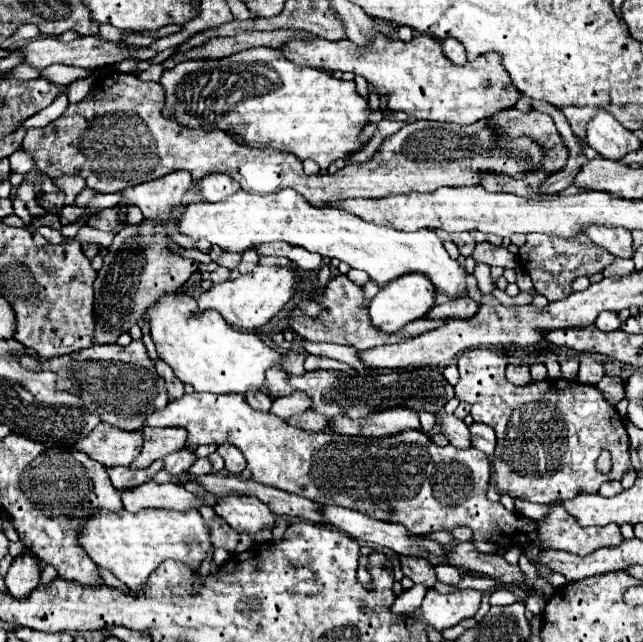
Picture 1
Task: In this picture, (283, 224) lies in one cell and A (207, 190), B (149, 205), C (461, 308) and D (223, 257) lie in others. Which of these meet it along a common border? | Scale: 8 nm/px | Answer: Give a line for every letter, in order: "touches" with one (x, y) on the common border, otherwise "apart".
A: touches (222, 199)
B: touches (184, 233)
C: touches (458, 299)
D: touches (226, 249)

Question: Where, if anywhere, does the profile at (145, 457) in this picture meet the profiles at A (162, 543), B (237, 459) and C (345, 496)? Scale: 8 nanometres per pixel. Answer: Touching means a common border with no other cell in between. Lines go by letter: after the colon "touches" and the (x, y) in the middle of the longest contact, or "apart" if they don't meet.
A: apart
B: apart
C: touches (171, 426)

